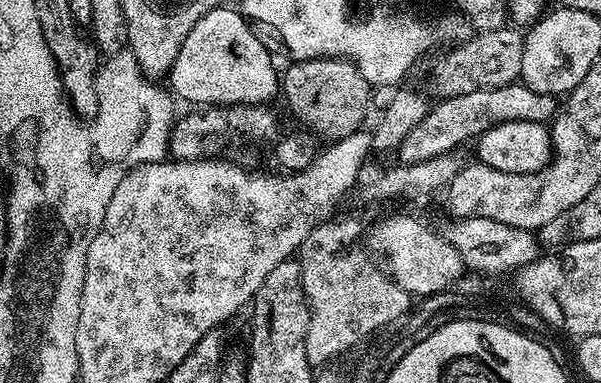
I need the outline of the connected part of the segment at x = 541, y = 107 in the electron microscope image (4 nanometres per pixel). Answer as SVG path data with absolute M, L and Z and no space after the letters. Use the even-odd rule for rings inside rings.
M515 83L491 90L471 90L471 94L438 99L409 134L399 149L400 163L415 164L452 153L459 144L476 141L487 130L503 122L539 122L548 125L557 112L558 97L539 94L526 84ZM550 119L550 120L549 120Z

